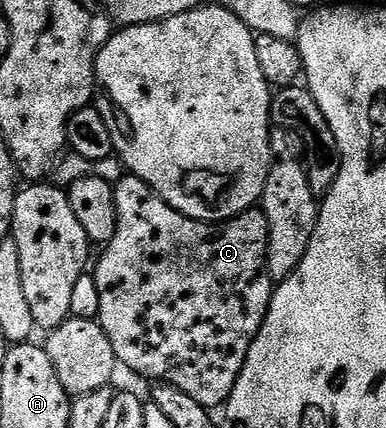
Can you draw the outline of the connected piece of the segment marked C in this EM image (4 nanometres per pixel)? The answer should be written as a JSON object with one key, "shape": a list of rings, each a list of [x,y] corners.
{"shape":[[[124,174],[120,177],[119,180],[113,184],[113,205],[115,208],[115,233],[111,235],[109,243],[102,249],[103,257],[99,260],[99,269],[96,272],[93,272],[93,279],[95,285],[99,287],[99,307],[97,309],[97,322],[101,326],[101,330],[105,334],[105,338],[109,346],[111,347],[111,355],[114,357],[116,361],[120,360],[121,363],[124,364],[125,367],[128,368],[131,372],[136,372],[139,376],[148,376],[151,379],[151,382],[162,382],[165,384],[172,384],[173,386],[177,386],[177,390],[185,390],[185,394],[189,394],[189,398],[197,398],[197,402],[202,404],[204,408],[211,410],[214,409],[214,404],[216,406],[222,405],[225,400],[224,392],[229,384],[229,376],[227,380],[227,363],[231,360],[231,348],[235,348],[239,344],[239,339],[242,338],[243,335],[246,337],[248,335],[249,329],[252,327],[251,324],[251,295],[255,292],[255,283],[259,280],[259,268],[264,267],[265,264],[265,241],[267,238],[267,222],[263,219],[262,211],[254,210],[255,212],[247,212],[244,216],[235,216],[232,220],[227,220],[224,224],[219,224],[220,222],[208,222],[206,220],[195,220],[191,216],[186,216],[185,214],[181,214],[177,210],[173,210],[173,206],[169,206],[166,202],[161,199],[161,197],[156,196],[154,192],[148,188],[145,182],[141,182],[138,178],[130,174]]]}

